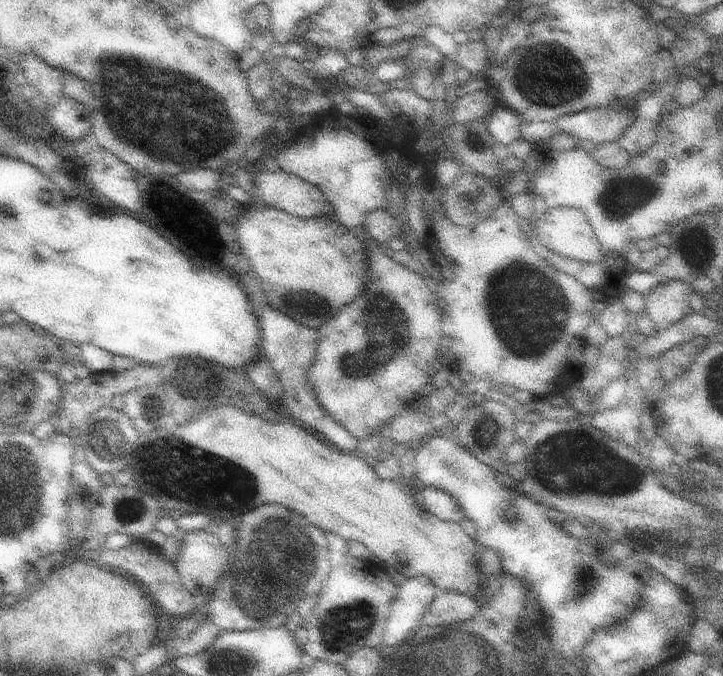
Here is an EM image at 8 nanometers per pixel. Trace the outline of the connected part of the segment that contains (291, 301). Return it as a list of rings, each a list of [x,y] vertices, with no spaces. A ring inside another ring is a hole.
[[[259,204],[251,210],[241,206],[235,236],[239,240],[239,250],[251,262],[251,270],[261,280],[267,304],[275,306],[277,312],[291,316],[303,326],[315,330],[323,328],[323,324],[329,324],[337,316],[337,312],[341,312],[341,308],[347,308],[355,298],[361,298],[371,282],[371,274],[367,268],[367,250],[363,248],[363,242],[355,238],[351,232],[347,232],[343,224],[333,222],[329,218],[311,220],[311,218],[297,218],[283,210],[265,208]]]

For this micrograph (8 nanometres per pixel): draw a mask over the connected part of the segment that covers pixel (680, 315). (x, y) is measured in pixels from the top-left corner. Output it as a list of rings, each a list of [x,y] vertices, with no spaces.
[[[679,280],[659,284],[647,298],[645,298],[645,314],[653,322],[657,332],[667,330],[669,326],[681,322],[693,310],[689,308],[689,292],[691,286]]]

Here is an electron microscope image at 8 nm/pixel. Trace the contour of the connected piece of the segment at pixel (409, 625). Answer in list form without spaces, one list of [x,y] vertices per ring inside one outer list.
[[[425,576],[407,578],[391,604],[383,632],[383,650],[407,642],[423,624],[423,616],[435,598],[435,586]]]

